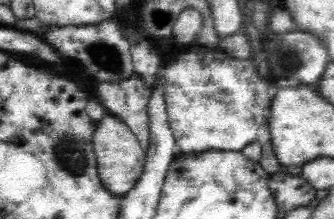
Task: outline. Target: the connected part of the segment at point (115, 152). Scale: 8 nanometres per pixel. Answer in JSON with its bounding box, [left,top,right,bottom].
[93,115,146,199]

